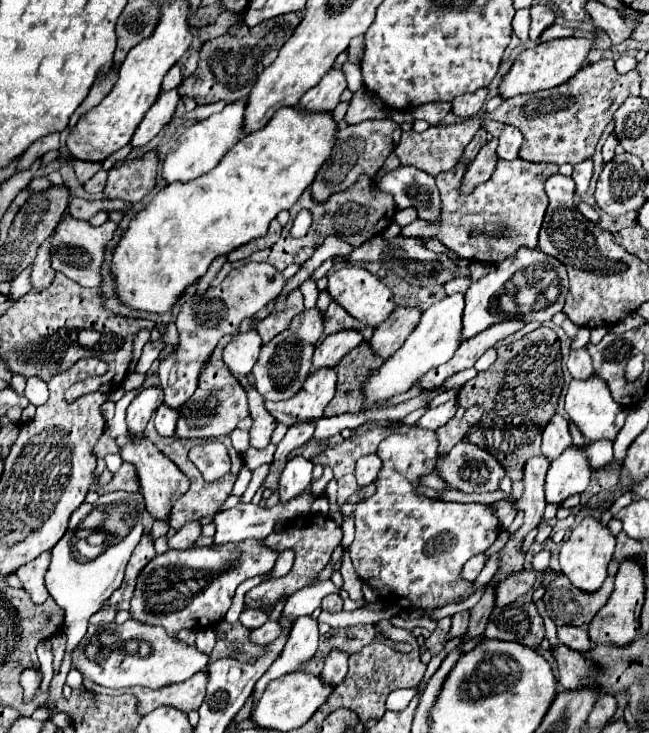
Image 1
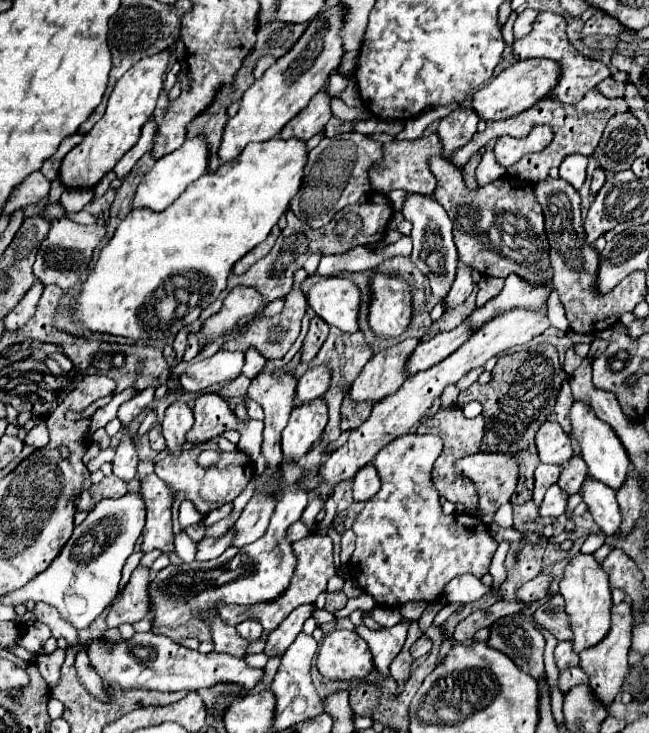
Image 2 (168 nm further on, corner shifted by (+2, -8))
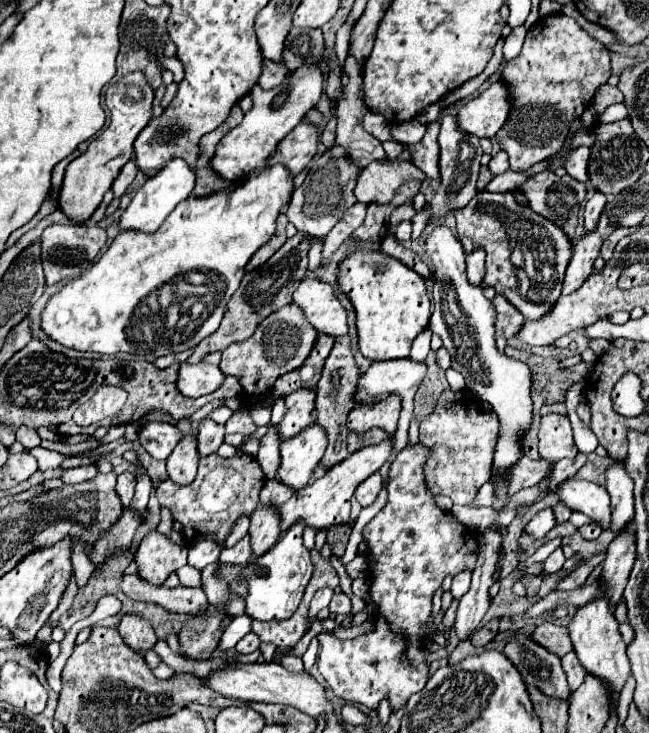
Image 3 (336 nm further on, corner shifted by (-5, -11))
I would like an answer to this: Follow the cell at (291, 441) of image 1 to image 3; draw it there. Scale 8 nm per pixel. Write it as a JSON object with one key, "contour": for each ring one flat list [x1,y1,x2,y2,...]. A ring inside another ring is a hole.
{"contour":[[247,533,241,541,237,541,237,545,233,545,231,549,223,549,221,553,221,563,247,563,251,559,251,535]]}

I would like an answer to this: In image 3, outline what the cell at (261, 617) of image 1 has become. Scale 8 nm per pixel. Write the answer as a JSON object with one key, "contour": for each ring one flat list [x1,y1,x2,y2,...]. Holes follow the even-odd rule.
{"contour":[[247,633,239,643,237,643,237,651,239,653,253,653,255,649,259,649,261,639,255,633]]}

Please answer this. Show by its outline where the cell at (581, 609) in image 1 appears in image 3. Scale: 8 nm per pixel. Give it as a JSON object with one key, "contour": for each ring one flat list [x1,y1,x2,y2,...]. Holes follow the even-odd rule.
{"contour":[[543,621,541,625,537,625,533,631,533,639,537,639,537,643,541,643,543,647,547,647,549,651,553,651,559,657,563,657,567,651,573,649,567,627,555,625,551,621]]}

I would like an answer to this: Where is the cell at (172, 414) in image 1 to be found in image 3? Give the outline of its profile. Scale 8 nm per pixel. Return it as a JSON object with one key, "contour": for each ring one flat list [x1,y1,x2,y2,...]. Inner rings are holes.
{"contour":[[149,423,139,431,141,445,155,457,155,459,167,459,181,439,179,431,169,423]]}

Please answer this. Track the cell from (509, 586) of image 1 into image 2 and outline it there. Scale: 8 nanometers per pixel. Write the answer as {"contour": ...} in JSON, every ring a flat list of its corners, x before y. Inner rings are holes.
{"contour":[[538,574,534,580,526,582,518,594,516,594,516,600,524,602,524,604,532,604,532,602,538,602,542,600,546,594,548,594,548,588,554,580,554,574]]}

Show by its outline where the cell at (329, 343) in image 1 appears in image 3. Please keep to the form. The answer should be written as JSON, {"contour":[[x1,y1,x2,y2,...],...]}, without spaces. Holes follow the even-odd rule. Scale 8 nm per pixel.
{"contour":[[297,389,287,395,287,415,279,423,279,435,289,439,315,421,315,389]]}

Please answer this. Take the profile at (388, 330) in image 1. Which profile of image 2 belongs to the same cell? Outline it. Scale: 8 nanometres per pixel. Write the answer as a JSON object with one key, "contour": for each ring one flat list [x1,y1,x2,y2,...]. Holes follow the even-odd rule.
{"contour":[[406,338,396,346,374,354,360,376,354,380,350,388,350,400,376,404,382,400,382,396,394,394,402,386,406,376,404,366,416,344,416,338]]}

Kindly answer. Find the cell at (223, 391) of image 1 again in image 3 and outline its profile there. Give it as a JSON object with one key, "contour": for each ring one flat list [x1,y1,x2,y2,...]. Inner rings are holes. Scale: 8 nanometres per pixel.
{"contour":[[203,419,199,423,199,455,211,455,219,449,219,445,223,443,223,435,225,435,225,427,221,423,215,423,213,419]]}

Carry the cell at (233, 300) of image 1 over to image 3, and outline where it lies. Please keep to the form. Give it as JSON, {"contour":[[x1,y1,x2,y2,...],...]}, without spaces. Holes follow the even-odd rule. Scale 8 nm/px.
{"contour":[[189,417,179,419,175,427,181,431,181,439,167,459,167,473,175,483,187,485,197,475,197,427]]}

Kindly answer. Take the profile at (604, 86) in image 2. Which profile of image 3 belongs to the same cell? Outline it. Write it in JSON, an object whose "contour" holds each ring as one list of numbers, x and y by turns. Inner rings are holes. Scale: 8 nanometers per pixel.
{"contour":[[601,85,599,89,597,89,597,93,595,93,595,97,593,97,593,109,597,111,597,113,603,113,609,105,613,105,613,103,623,103,623,93,617,89,617,87,611,87,611,85]]}

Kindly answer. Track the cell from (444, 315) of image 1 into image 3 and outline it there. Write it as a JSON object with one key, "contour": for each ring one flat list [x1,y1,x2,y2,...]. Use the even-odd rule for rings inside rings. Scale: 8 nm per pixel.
{"contour":[[477,249,467,255,467,277,473,287,479,287,485,277,485,251]]}

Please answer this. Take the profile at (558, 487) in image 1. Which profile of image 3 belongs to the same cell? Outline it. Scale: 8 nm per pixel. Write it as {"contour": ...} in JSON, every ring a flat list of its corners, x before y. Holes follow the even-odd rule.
{"contour":[[545,507,545,509,537,511,535,517,525,525,525,531,539,539,539,537,547,535,553,525,555,525,555,513,553,513,551,507]]}

